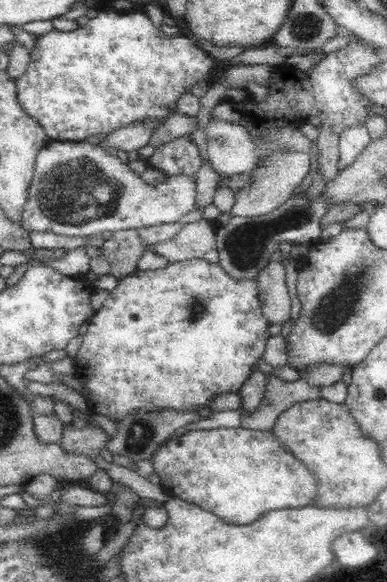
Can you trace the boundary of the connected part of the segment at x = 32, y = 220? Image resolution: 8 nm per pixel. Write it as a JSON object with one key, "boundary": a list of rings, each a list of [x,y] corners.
{"boundary":[[[55,140],[51,144],[45,145],[43,148],[39,149],[35,160],[34,171],[32,172],[31,180],[29,181],[29,188],[27,188],[27,198],[25,198],[22,207],[20,208],[18,214],[18,226],[23,228],[25,233],[28,232],[54,232],[55,234],[60,234],[68,237],[80,238],[89,237],[92,234],[97,234],[98,232],[112,231],[113,233],[118,230],[127,229],[140,229],[146,226],[155,226],[158,224],[165,224],[166,222],[179,221],[182,216],[191,212],[196,205],[197,199],[197,177],[196,175],[191,175],[191,173],[179,173],[178,175],[171,175],[166,181],[157,184],[147,183],[142,176],[139,176],[135,170],[131,170],[129,163],[125,162],[123,158],[119,158],[119,154],[113,149],[107,149],[101,145],[101,142],[95,144],[95,142],[85,142],[85,140],[66,140],[60,141]]]}

